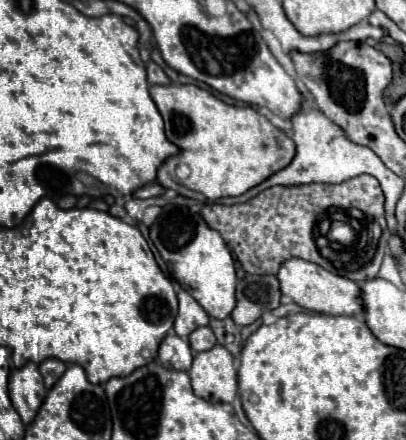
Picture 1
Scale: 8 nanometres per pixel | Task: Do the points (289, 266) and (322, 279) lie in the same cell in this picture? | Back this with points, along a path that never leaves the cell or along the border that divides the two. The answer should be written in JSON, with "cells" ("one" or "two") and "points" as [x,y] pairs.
{"cells":"one","points":[[306,278]]}

